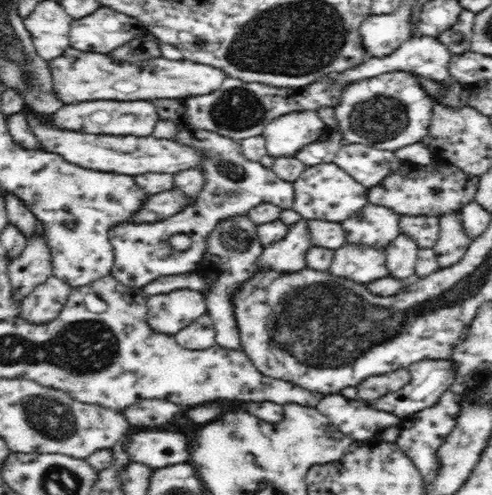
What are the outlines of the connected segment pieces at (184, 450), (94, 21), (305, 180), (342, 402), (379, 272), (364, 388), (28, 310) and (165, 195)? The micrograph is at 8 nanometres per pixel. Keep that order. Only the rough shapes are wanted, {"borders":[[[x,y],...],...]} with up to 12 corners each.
{"borders":[[[138,432],[124,449],[154,470],[190,460],[186,436]],[[100,6],[73,19],[69,46],[108,54],[141,27],[133,16]],[[333,162],[294,182],[304,220],[341,223],[368,203],[367,188]],[[338,393],[315,407],[352,440],[372,439],[394,414]],[[346,243],[326,271],[365,285],[388,277],[385,247]],[[407,368],[367,376],[358,398],[374,402],[408,384]],[[49,276],[20,301],[19,316],[54,320],[71,286]],[[175,188],[150,195],[130,223],[160,222],[186,210]]]}

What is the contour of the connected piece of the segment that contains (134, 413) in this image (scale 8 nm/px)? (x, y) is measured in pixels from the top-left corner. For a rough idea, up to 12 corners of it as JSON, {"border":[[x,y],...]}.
{"border":[[138,400],[124,416],[136,426],[164,426],[180,412],[168,400]]}

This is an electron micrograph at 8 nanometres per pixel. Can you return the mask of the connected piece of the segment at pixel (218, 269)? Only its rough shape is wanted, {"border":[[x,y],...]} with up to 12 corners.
{"border":[[247,214],[218,221],[195,273],[215,344],[241,350],[232,296],[263,251]]}

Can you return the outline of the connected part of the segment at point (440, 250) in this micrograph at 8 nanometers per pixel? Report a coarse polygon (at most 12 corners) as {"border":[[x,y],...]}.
{"border":[[457,212],[438,217],[432,249],[440,269],[455,265],[472,244]]}

